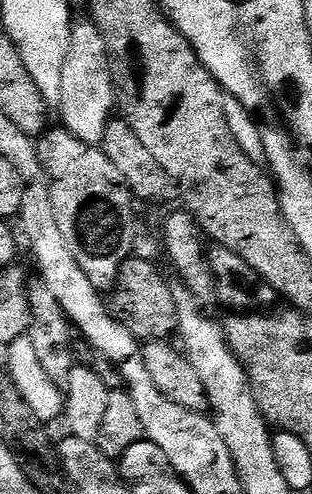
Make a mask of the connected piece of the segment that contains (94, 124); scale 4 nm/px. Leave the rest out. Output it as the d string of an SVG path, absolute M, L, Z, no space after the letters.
M92 18L74 22L69 29L67 57L63 57L63 85L61 86L60 126L79 141L104 144L105 127L115 111L115 84L109 50Z

